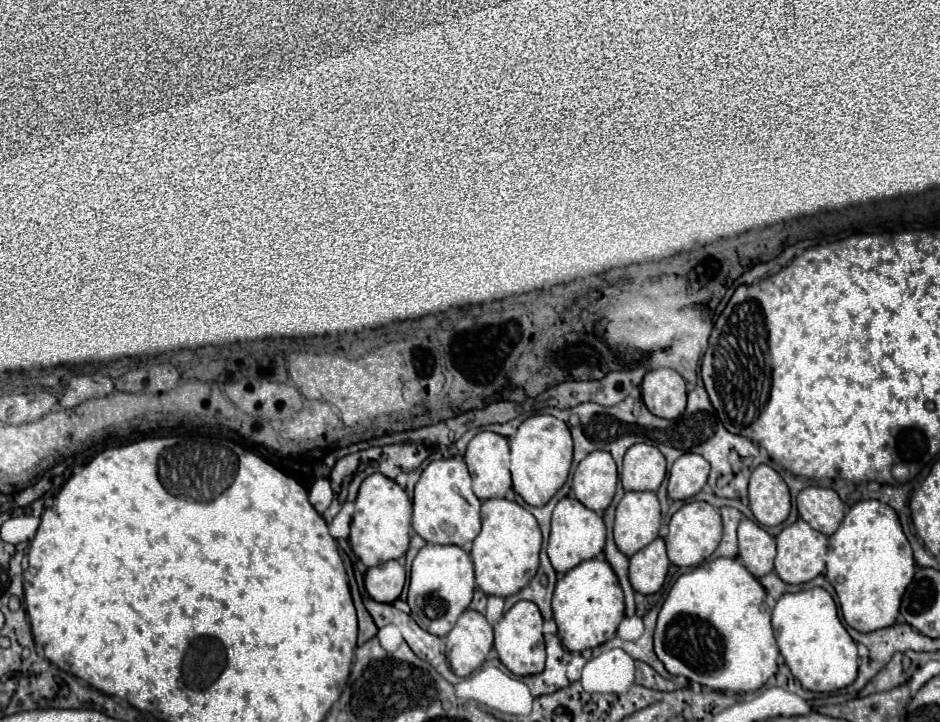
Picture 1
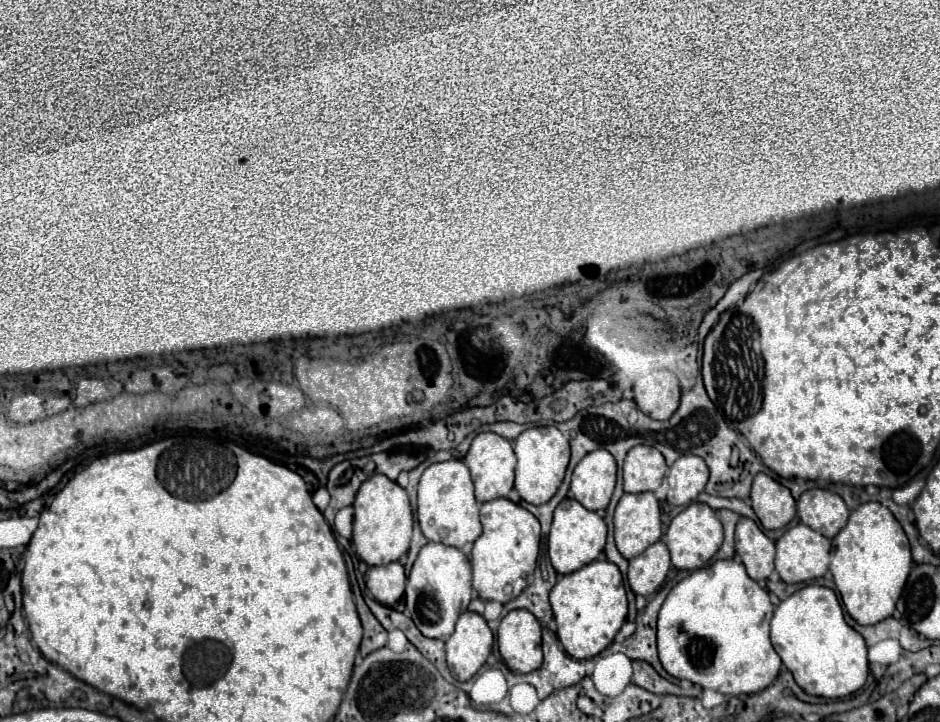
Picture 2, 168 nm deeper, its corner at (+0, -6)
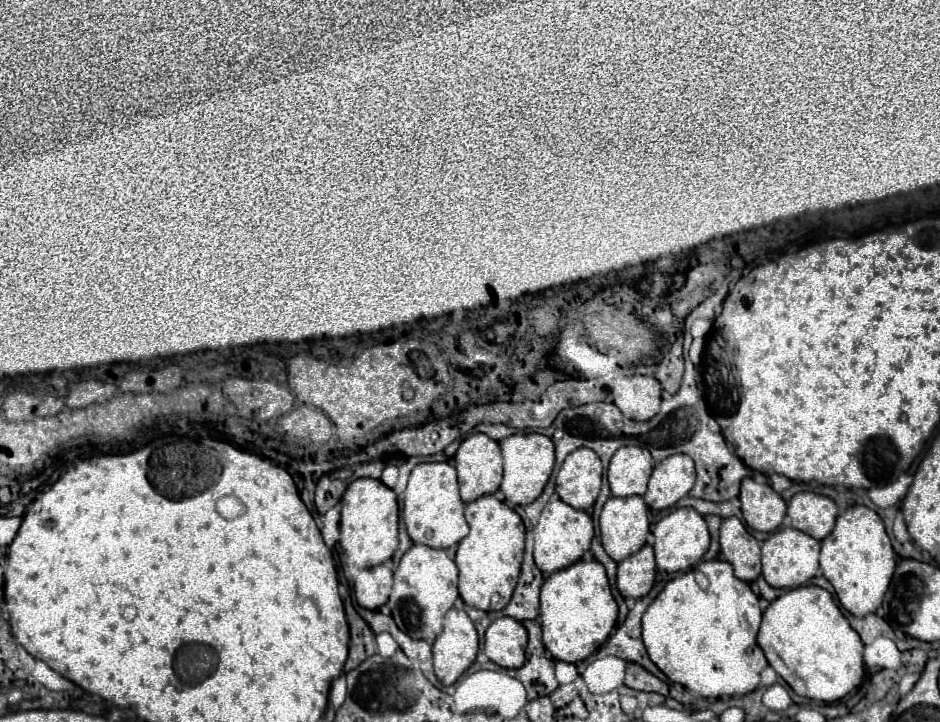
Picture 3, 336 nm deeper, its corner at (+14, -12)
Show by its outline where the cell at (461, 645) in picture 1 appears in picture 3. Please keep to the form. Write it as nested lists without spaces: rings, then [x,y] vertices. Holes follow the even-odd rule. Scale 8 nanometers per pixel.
[[[450,609],[444,619],[444,633],[434,641],[434,673],[442,685],[456,683],[476,661],[478,635],[474,623],[460,609]]]

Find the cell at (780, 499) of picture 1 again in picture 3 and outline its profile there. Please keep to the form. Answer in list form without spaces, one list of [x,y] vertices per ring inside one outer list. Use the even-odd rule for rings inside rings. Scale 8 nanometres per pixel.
[[[750,477],[742,481],[740,507],[744,521],[756,531],[774,531],[786,515],[784,499],[770,485],[756,483]]]

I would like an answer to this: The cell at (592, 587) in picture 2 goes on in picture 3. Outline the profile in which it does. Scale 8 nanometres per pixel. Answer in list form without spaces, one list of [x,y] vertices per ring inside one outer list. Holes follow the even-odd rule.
[[[578,561],[568,569],[552,573],[540,591],[540,617],[542,617],[542,633],[544,645],[550,649],[556,661],[578,663],[586,659],[590,653],[598,649],[598,645],[610,635],[618,619],[618,605],[611,593],[606,571],[598,561]]]

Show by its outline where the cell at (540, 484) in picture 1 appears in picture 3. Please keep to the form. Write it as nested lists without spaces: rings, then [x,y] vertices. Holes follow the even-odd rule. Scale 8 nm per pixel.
[[[516,433],[500,441],[500,451],[504,457],[504,479],[502,479],[502,493],[506,495],[506,501],[510,505],[528,505],[536,501],[548,477],[554,469],[554,445],[548,437],[540,433]]]

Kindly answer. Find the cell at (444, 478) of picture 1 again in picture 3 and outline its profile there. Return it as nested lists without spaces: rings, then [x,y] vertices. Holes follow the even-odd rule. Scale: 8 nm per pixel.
[[[420,463],[412,469],[404,497],[404,525],[414,543],[436,549],[458,545],[468,535],[464,503],[460,499],[457,471],[450,463]]]

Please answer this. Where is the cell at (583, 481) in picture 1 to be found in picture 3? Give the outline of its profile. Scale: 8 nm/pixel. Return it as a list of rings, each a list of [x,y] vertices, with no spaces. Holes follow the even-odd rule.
[[[576,449],[560,465],[556,475],[556,493],[574,509],[590,509],[600,495],[602,463],[592,449]]]

